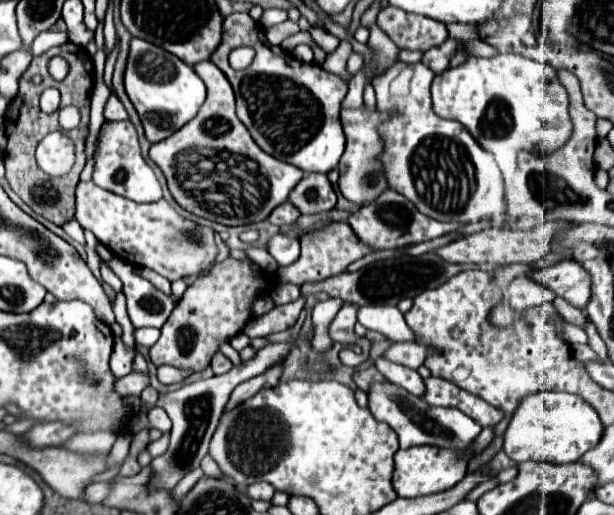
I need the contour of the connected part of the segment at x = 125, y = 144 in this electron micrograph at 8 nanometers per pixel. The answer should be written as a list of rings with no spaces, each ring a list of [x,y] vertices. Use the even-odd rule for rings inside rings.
[[[129,120],[121,122],[105,122],[99,132],[99,146],[95,152],[95,166],[93,166],[93,178],[99,188],[109,190],[113,194],[125,196],[133,202],[157,202],[161,200],[161,186],[153,174],[153,170],[147,166],[147,162],[141,156],[137,132]]]

